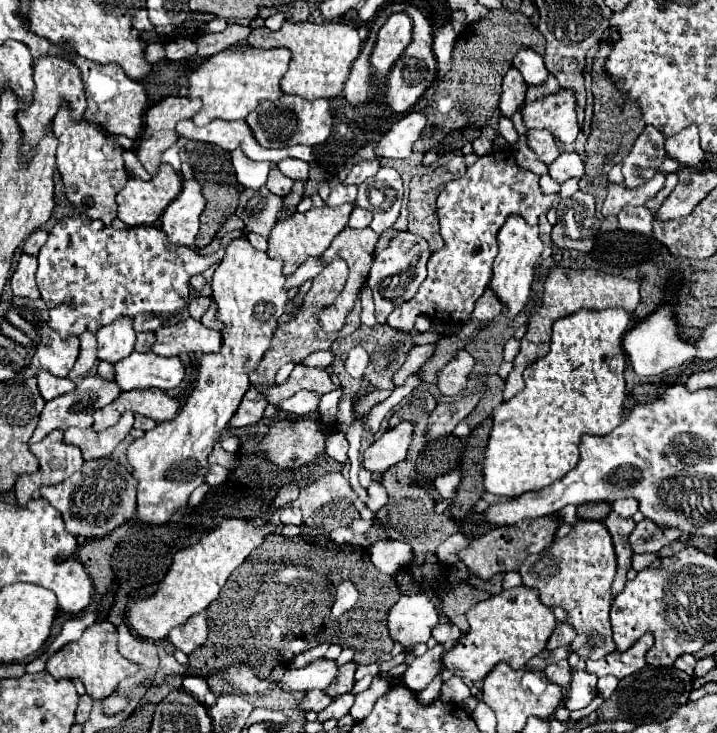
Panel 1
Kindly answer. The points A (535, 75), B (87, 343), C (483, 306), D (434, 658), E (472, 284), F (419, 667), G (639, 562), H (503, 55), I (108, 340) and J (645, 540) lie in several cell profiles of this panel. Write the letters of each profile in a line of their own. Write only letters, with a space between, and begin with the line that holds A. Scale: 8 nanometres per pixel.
A
B
C
D F
E
G
H
I
J

